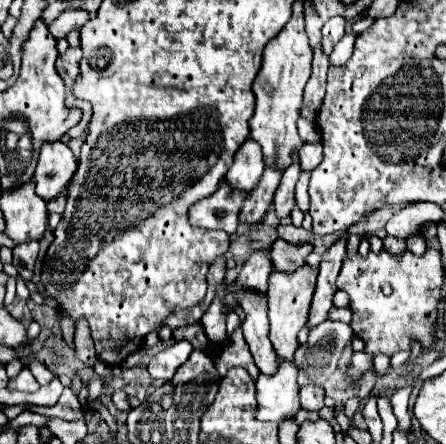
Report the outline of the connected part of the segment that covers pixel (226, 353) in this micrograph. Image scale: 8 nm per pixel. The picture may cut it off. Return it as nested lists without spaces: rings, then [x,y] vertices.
[[[240,327],[230,335],[230,343],[222,349],[222,353],[218,357],[218,363],[216,363],[216,369],[218,369],[220,377],[224,377],[226,371],[232,369],[232,367],[244,367],[254,381],[258,377],[258,367],[254,365],[254,359],[250,355],[248,347],[246,347],[246,341],[242,337]]]

